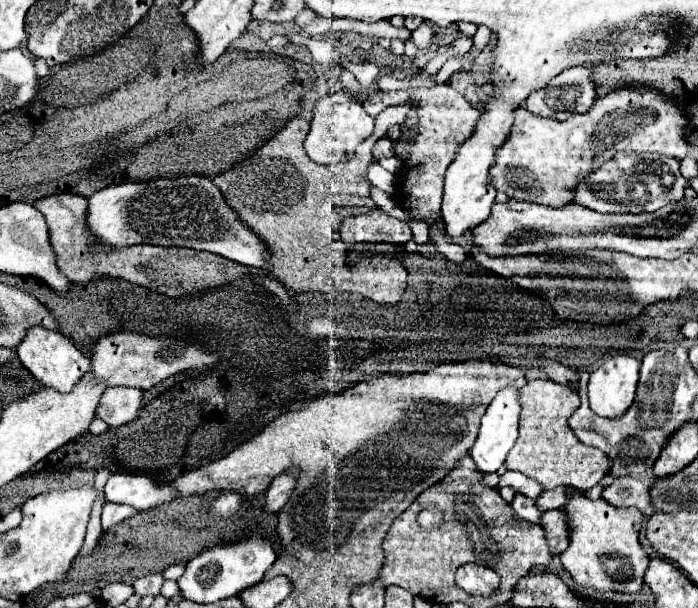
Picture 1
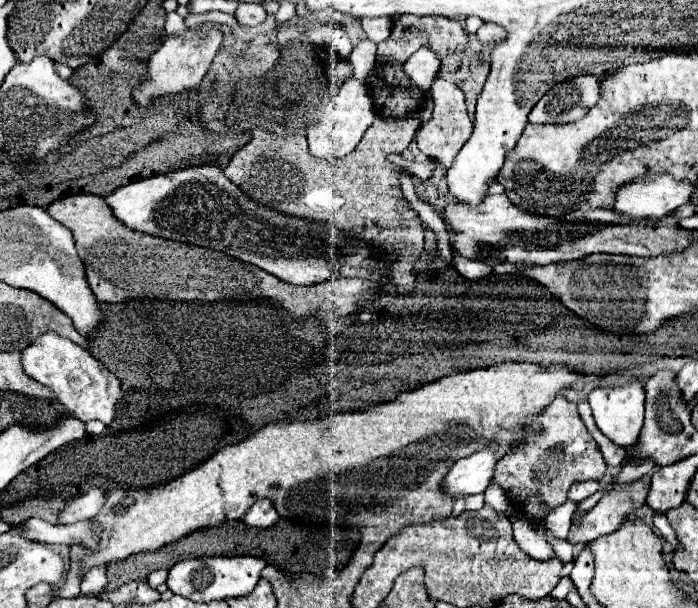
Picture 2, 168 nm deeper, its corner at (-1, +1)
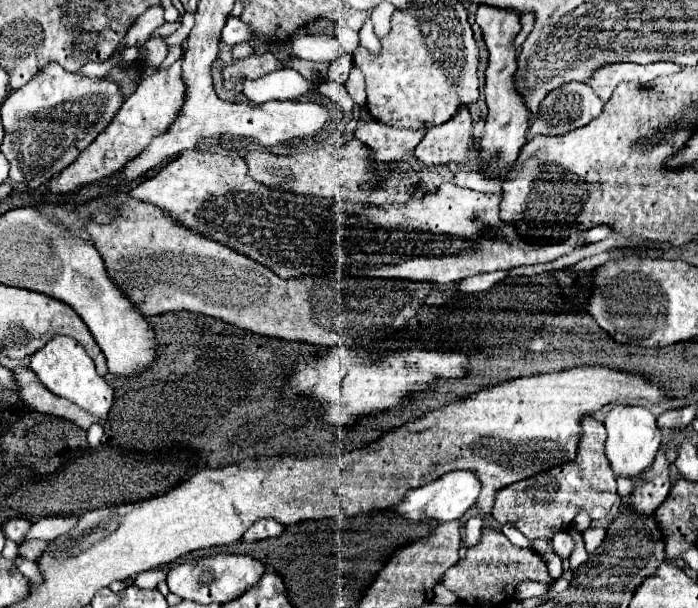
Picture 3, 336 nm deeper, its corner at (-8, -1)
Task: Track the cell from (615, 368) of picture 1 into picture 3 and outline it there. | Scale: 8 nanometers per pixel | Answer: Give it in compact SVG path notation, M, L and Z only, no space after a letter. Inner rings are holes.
M616 404L604 418L604 428L608 432L606 438L606 456L610 460L610 466L616 476L628 476L636 478L642 472L646 472L654 456L660 448L660 430L656 426L656 416L644 408L644 406L622 406Z

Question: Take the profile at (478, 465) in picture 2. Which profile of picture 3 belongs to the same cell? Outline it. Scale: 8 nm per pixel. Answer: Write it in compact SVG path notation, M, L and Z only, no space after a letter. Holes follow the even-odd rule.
M454 470L426 486L410 490L406 494L406 498L398 506L394 506L394 512L412 520L412 522L420 522L424 518L434 518L438 522L460 520L464 516L464 512L476 504L478 494L480 494L480 480L476 478L476 474L466 472L466 470Z

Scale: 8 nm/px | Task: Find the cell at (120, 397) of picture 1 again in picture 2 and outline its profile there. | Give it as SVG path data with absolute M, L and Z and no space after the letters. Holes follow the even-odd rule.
M55 332L41 334L31 346L23 350L23 370L33 380L51 388L57 394L57 400L65 404L65 408L79 420L101 420L103 424L111 424L117 402L121 400L121 386L117 376L107 372L107 368L95 360L87 350L79 348L69 338L61 338Z

